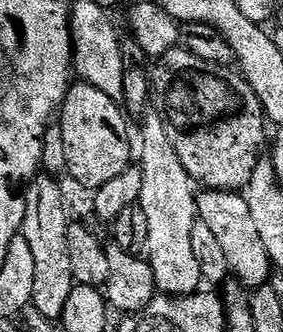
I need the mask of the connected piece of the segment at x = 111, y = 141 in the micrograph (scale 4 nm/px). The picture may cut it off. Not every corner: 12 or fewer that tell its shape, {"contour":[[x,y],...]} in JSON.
{"contour":[[78,80],[60,107],[62,154],[90,192],[132,164],[115,99]]}

